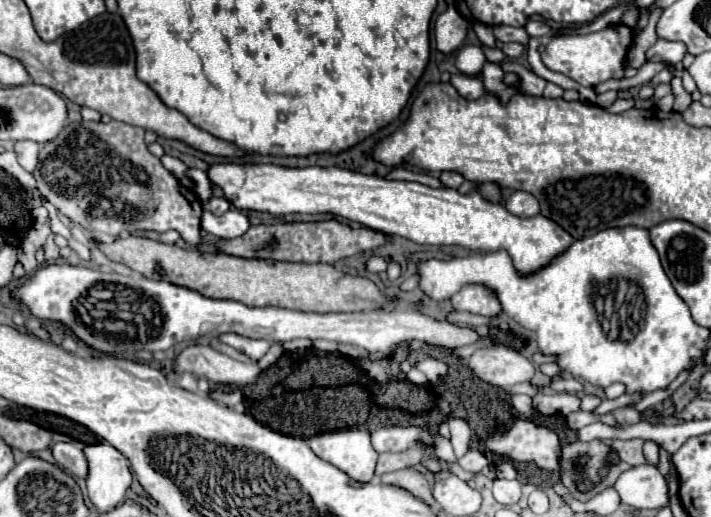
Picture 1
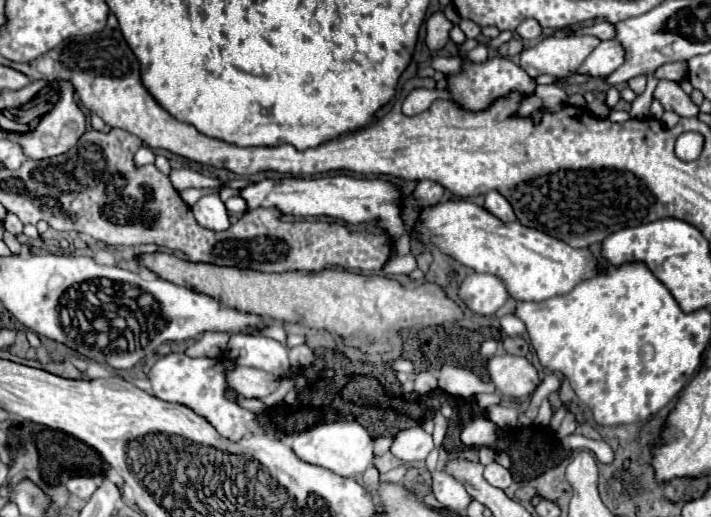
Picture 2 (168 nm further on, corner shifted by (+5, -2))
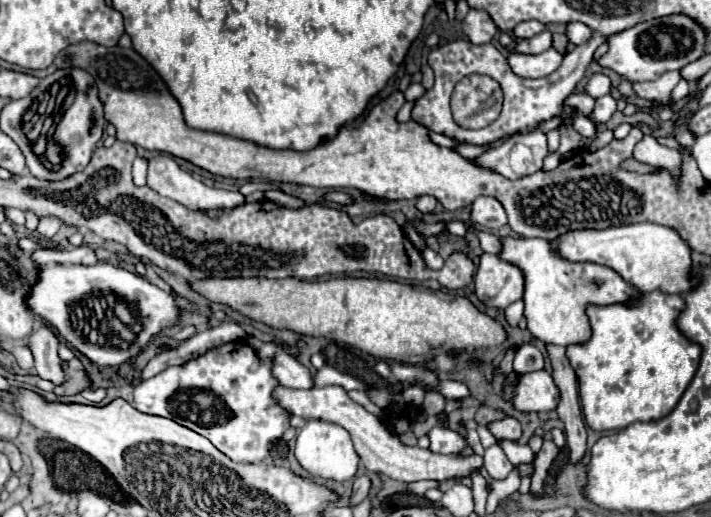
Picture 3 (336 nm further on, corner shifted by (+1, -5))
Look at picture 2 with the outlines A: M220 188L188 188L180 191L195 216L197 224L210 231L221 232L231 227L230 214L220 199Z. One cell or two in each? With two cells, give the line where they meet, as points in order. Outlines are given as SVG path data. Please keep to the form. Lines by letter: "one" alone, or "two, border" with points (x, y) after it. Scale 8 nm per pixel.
A: two, border (219, 194), (217, 192), (205, 194), (190, 206)

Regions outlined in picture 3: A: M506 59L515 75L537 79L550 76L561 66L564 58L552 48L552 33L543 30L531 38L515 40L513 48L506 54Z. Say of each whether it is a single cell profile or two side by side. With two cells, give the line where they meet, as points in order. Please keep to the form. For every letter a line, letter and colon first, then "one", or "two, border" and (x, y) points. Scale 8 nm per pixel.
A: two, border (551, 47), (536, 54), (520, 53), (512, 48)

